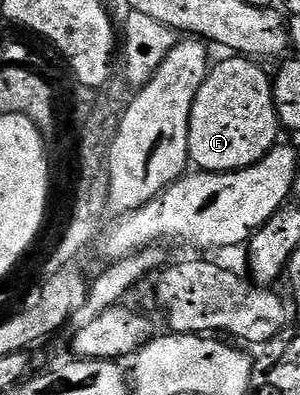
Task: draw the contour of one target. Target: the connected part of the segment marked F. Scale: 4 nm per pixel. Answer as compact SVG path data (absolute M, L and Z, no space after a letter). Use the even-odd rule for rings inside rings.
M245 56L225 57L229 58L210 69L189 113L189 161L201 172L232 172L263 160L266 152L278 145L277 133L282 133L283 130L281 123L277 121L270 75L265 75L265 70L261 67L264 65Z

